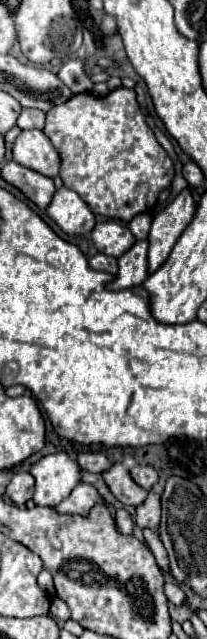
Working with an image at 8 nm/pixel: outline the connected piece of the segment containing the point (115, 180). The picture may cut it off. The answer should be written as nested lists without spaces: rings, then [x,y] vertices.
[[[129,88],[113,90],[103,98],[91,92],[75,94],[47,112],[43,132],[63,158],[63,184],[75,190],[93,214],[127,224],[133,216],[151,212],[157,196],[173,182],[173,162],[147,126],[135,92]]]

